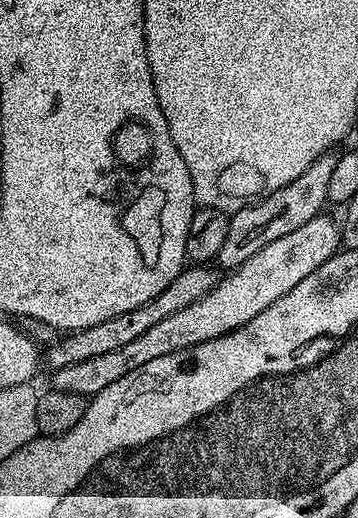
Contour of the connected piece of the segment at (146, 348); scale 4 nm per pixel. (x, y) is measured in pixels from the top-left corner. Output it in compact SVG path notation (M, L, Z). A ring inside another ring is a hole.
M327 214L309 218L309 222L305 222L305 226L300 226L298 230L293 230L290 234L284 234L282 238L269 242L269 246L257 250L257 254L253 254L253 258L249 258L249 262L228 271L220 279L219 285L213 290L209 290L209 294L205 294L197 302L185 306L185 310L177 310L177 314L169 314L169 318L157 322L157 326L145 330L145 334L140 334L134 342L128 342L126 346L121 346L121 350L112 350L107 354L89 358L85 362L54 370L50 387L57 392L72 392L78 396L94 398L98 392L105 390L105 386L113 386L113 382L117 382L117 378L125 378L125 374L145 366L145 362L153 362L153 358L165 358L175 352L186 353L198 344L204 344L234 332L236 328L257 318L257 314L261 314L261 310L273 306L273 302L277 302L277 298L285 298L285 294L289 294L289 290L293 290L293 286L297 286L297 282L301 282L301 278L309 278L309 274L313 274L313 270L320 268L329 257L340 251L340 248L341 228L338 223L334 224Z

